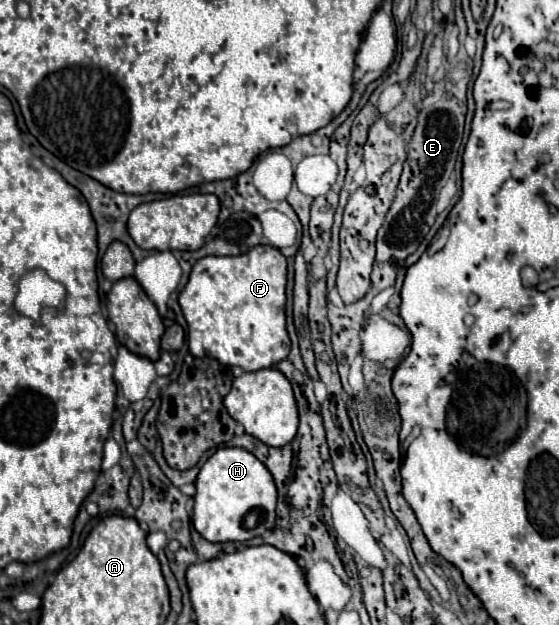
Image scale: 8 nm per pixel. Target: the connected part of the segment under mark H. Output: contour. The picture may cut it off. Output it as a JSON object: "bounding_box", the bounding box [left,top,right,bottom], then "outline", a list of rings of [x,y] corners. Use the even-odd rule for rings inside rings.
{"bounding_box":[193,447,277,543],"outline":[[[221,447],[217,449],[201,467],[197,479],[195,479],[195,505],[193,505],[193,527],[199,531],[199,535],[211,543],[225,543],[225,541],[247,541],[251,537],[259,537],[265,531],[273,529],[275,525],[275,503],[277,503],[277,489],[273,483],[271,473],[265,469],[265,465],[249,451],[239,447]]]}

